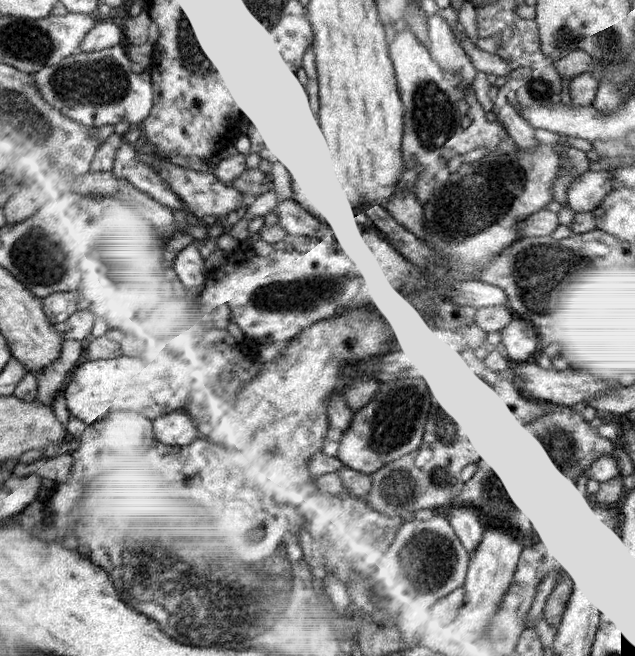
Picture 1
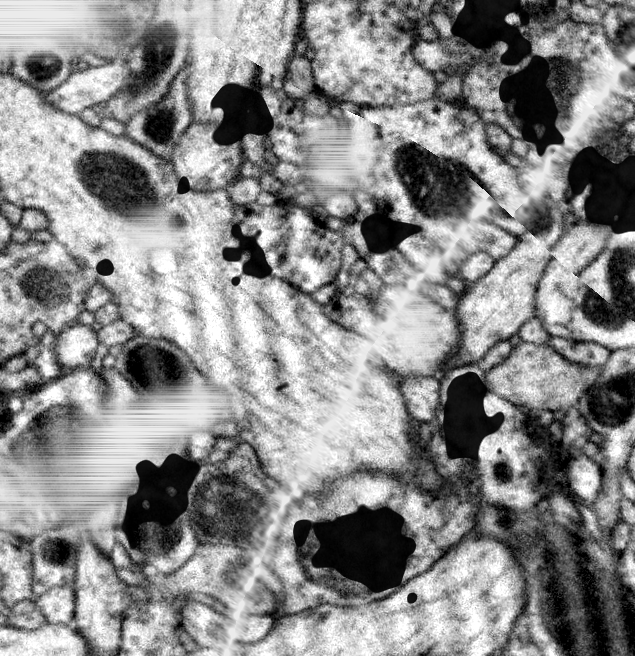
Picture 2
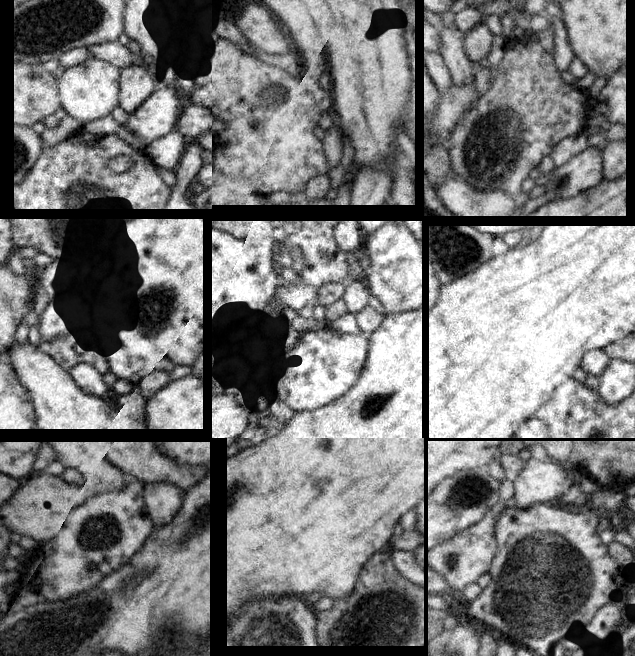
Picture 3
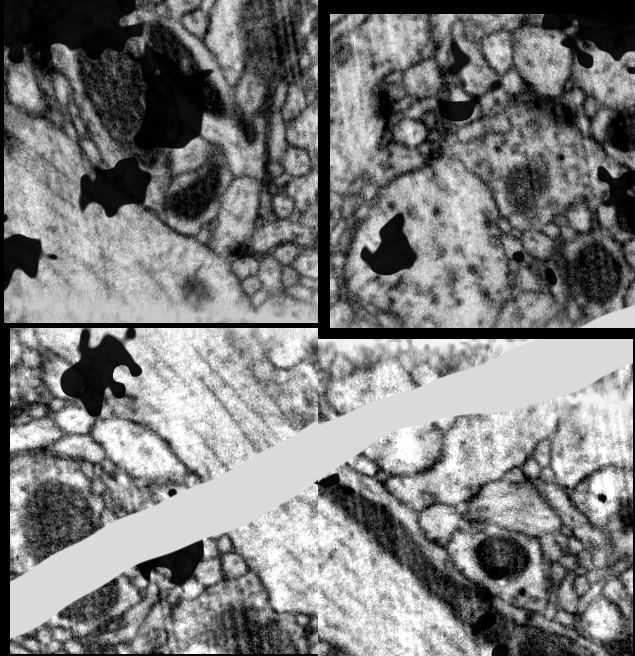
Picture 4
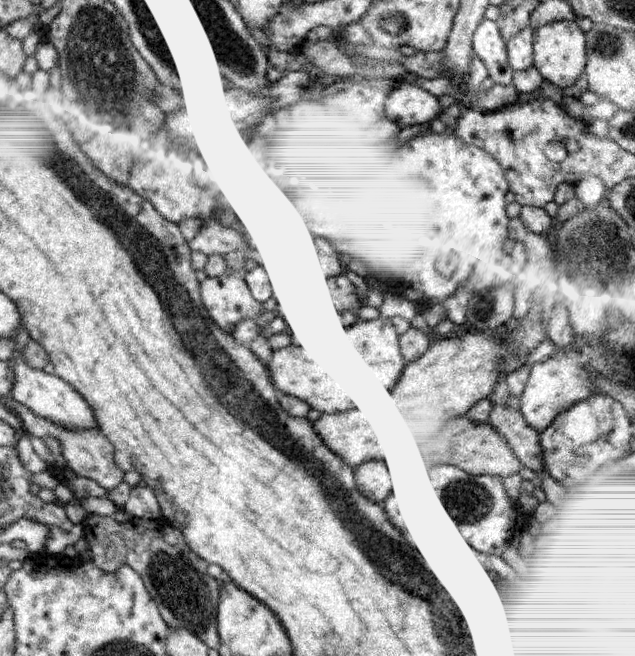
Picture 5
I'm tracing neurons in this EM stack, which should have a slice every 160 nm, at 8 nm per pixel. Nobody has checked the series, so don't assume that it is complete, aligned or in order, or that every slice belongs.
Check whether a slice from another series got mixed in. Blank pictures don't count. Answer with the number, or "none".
none

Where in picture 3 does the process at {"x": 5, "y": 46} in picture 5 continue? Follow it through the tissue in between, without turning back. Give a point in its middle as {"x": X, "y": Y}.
{"x": 585, "y": 171}

